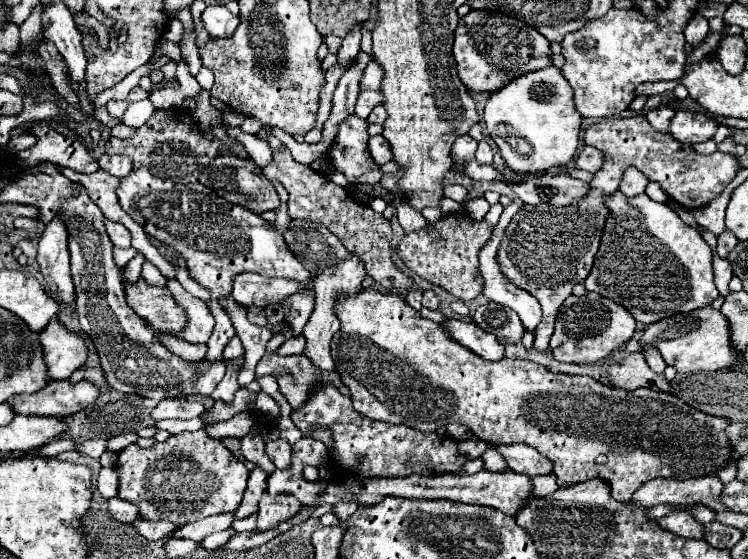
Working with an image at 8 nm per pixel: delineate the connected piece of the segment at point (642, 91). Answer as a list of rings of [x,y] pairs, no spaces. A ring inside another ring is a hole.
[[[680,80],[676,82],[646,82],[646,84],[640,84],[636,88],[636,94],[640,96],[654,96],[654,94],[664,94],[664,92],[670,92],[674,86],[678,86]]]

